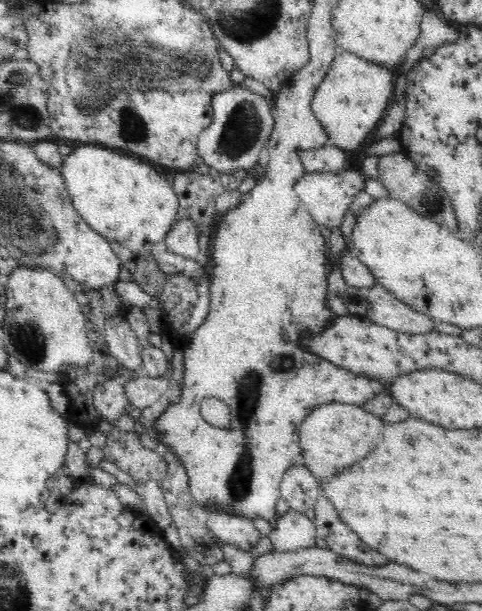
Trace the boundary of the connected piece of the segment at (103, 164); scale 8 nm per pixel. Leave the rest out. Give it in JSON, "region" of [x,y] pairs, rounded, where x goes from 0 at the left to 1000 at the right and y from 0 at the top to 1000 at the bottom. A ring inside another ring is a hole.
{"region":[[[195,237],[139,244],[129,262],[133,267],[122,278],[137,298],[141,321],[149,324],[149,337],[191,376],[259,417],[286,416],[317,401],[336,403],[371,345],[369,321],[344,277]],[[332,277],[340,283],[332,283]],[[162,296],[170,303],[162,303]]]}

